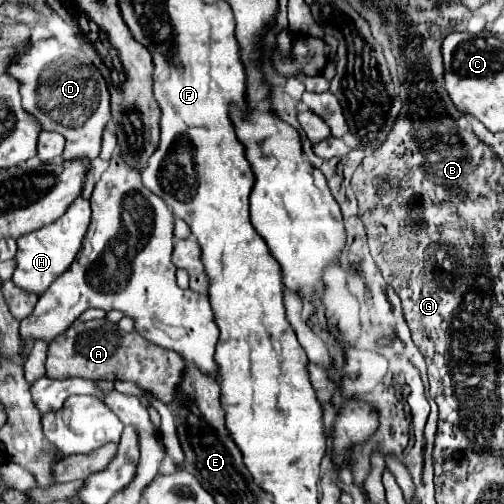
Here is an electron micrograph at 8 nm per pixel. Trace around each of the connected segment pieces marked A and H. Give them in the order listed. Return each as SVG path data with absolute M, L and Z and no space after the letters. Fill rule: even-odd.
M76 320L62 336L50 342L46 376L60 380L74 376L92 380L130 380L156 394L156 398L162 398L164 404L170 404L184 366L186 362L180 360L176 352L158 348L156 344L140 338L136 332L120 332L118 326L108 320Z
M76 198L76 202L68 208L68 212L62 218L58 218L56 222L36 230L36 232L20 236L18 238L18 252L14 256L16 268L14 268L12 282L26 292L34 292L38 296L44 294L48 290L48 286L62 272L68 270L68 266L72 264L76 254L80 252L80 242L86 234L88 222L90 222L90 200Z

